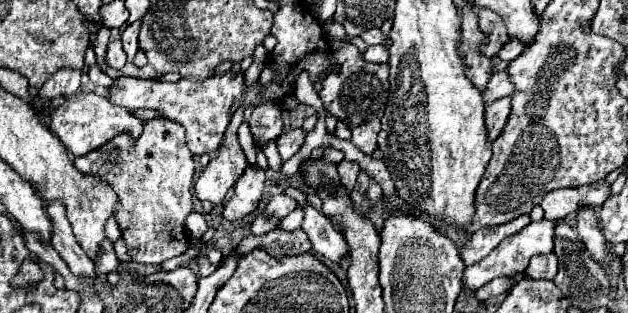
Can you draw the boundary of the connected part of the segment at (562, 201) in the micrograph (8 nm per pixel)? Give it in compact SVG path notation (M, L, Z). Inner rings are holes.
M605 181L591 183L589 187L577 187L577 189L555 189L541 201L541 207L545 211L545 219L565 219L569 213L575 213L581 207L591 205L603 205L609 197L609 185Z

